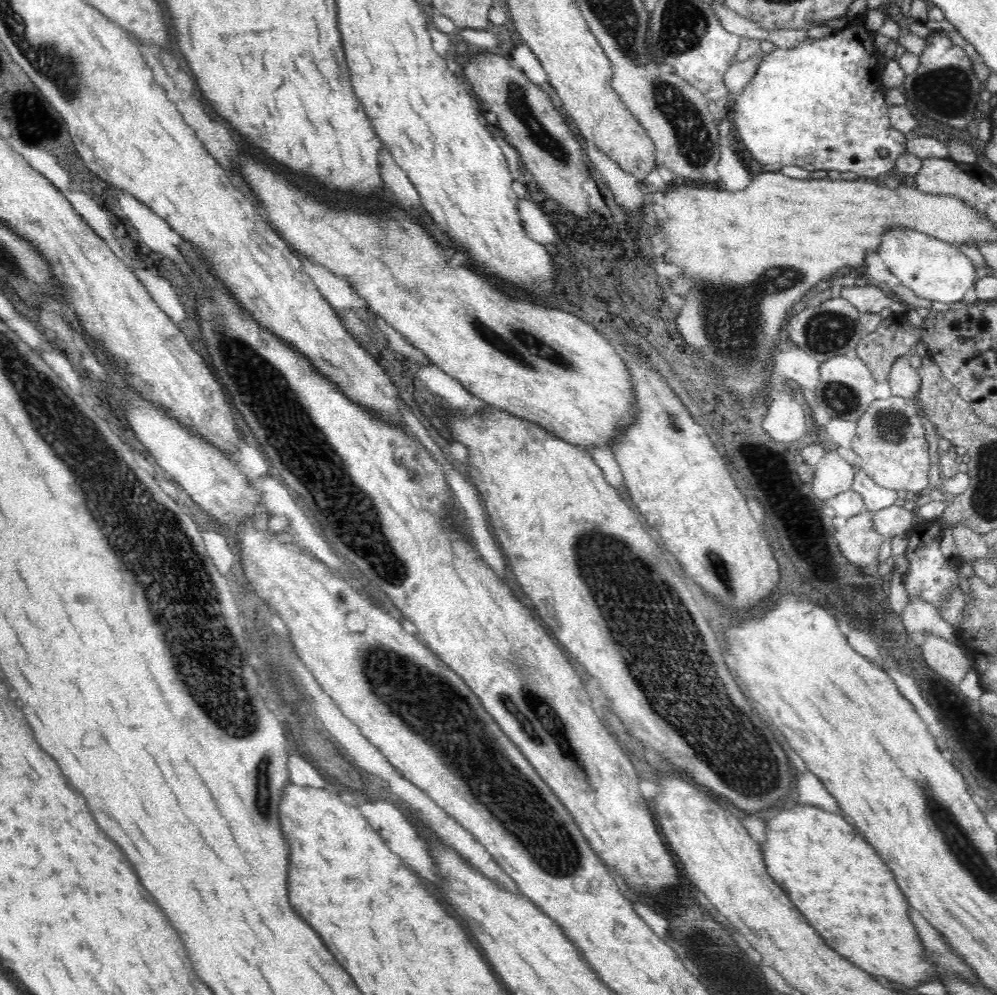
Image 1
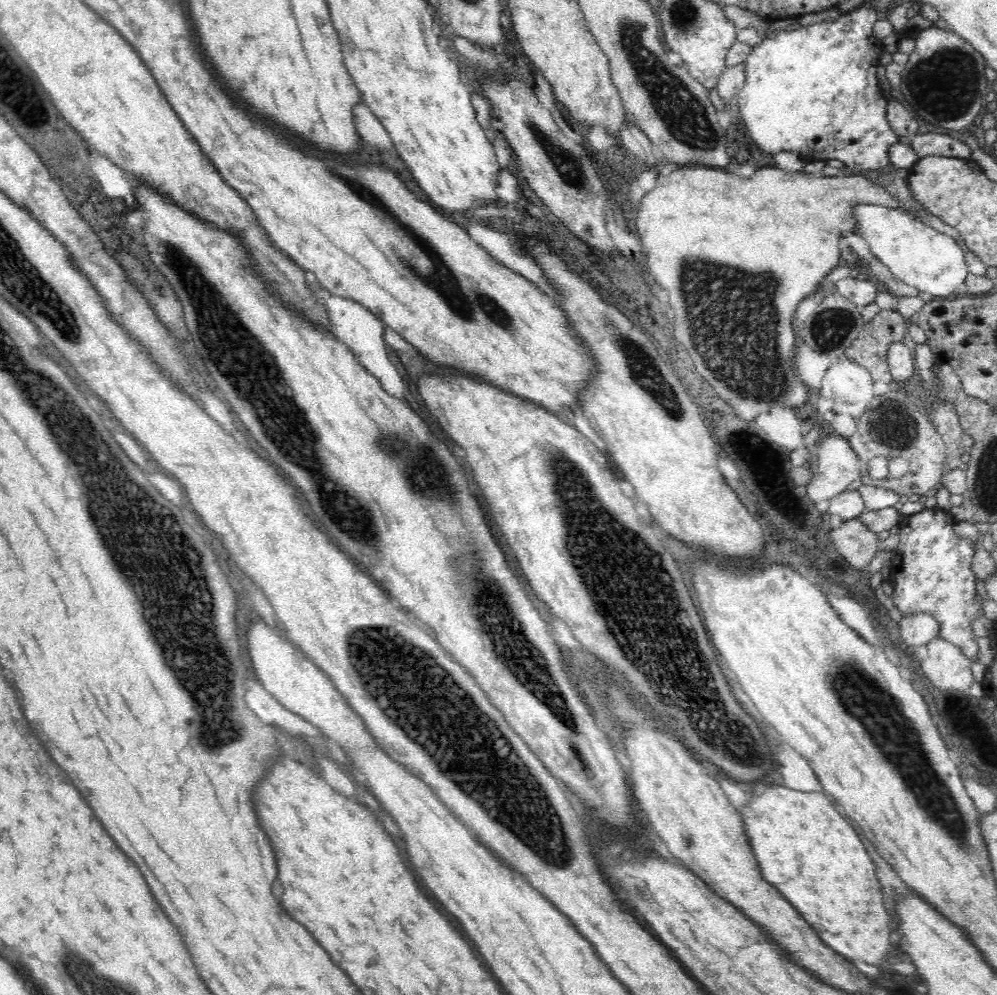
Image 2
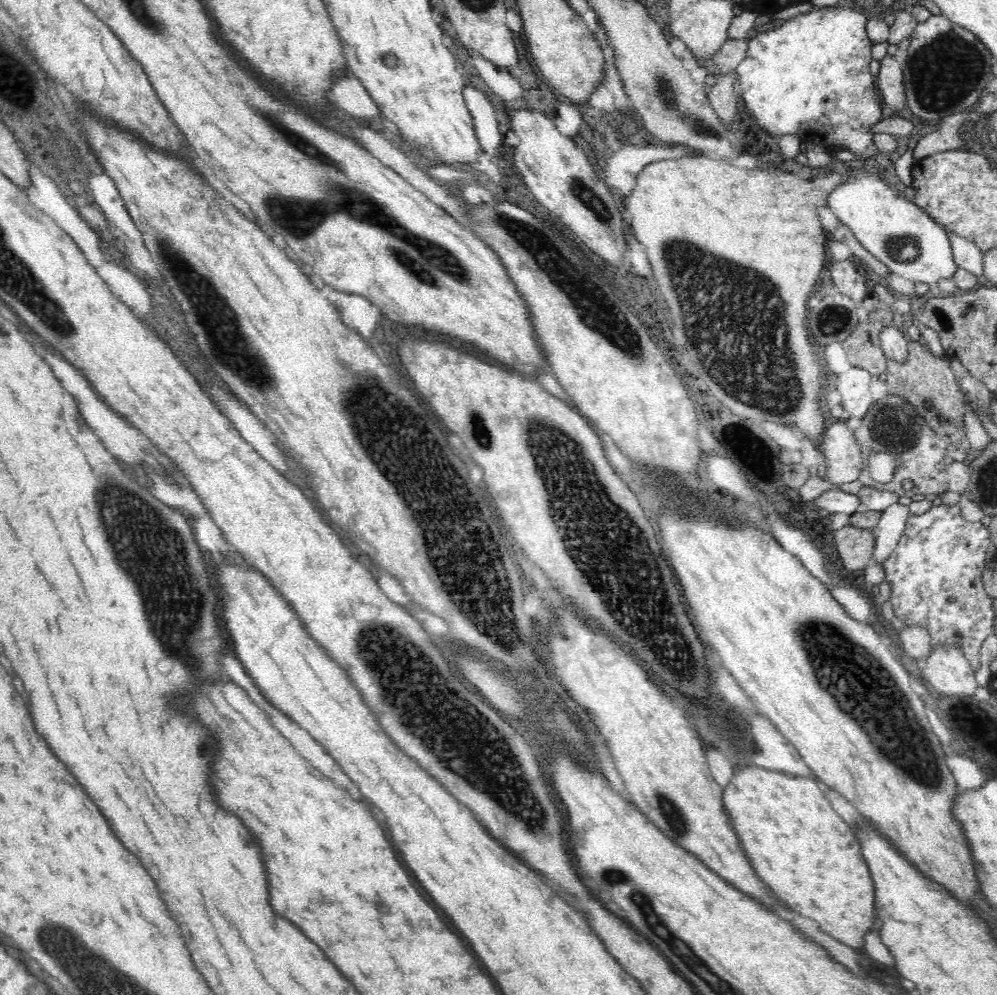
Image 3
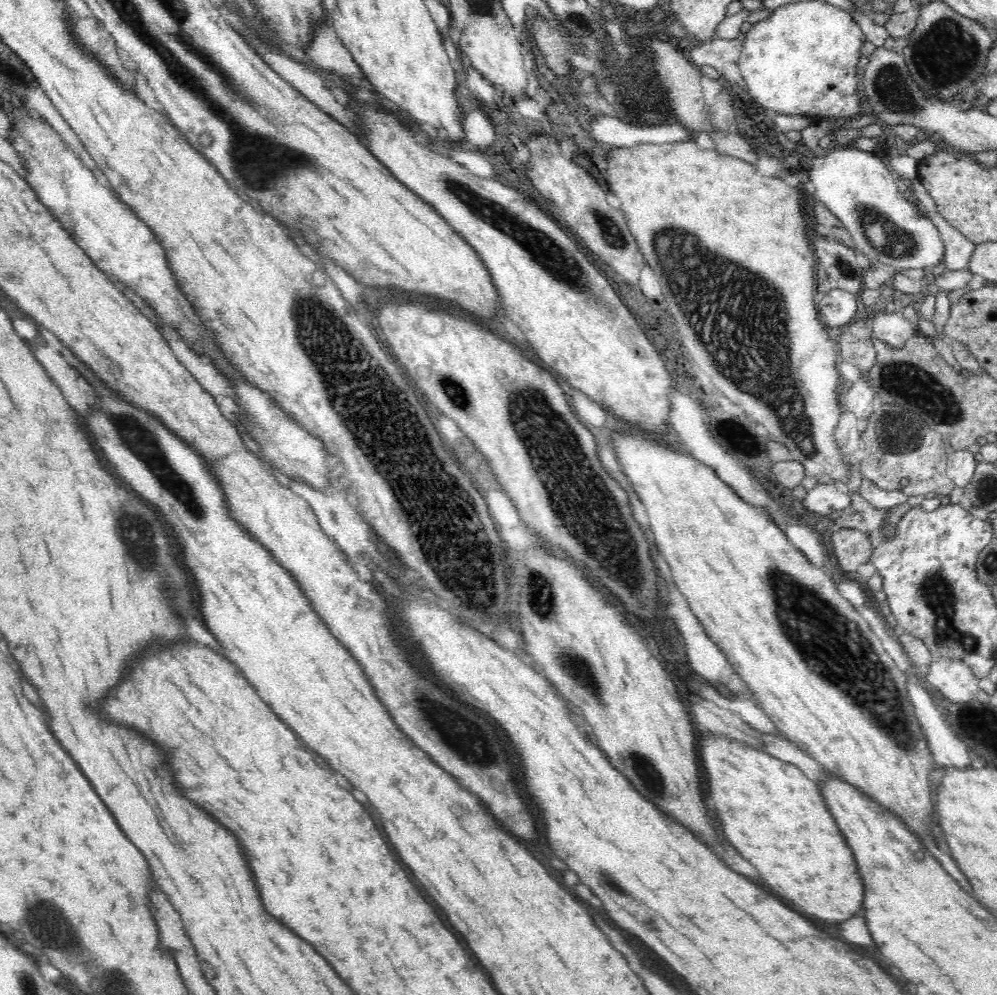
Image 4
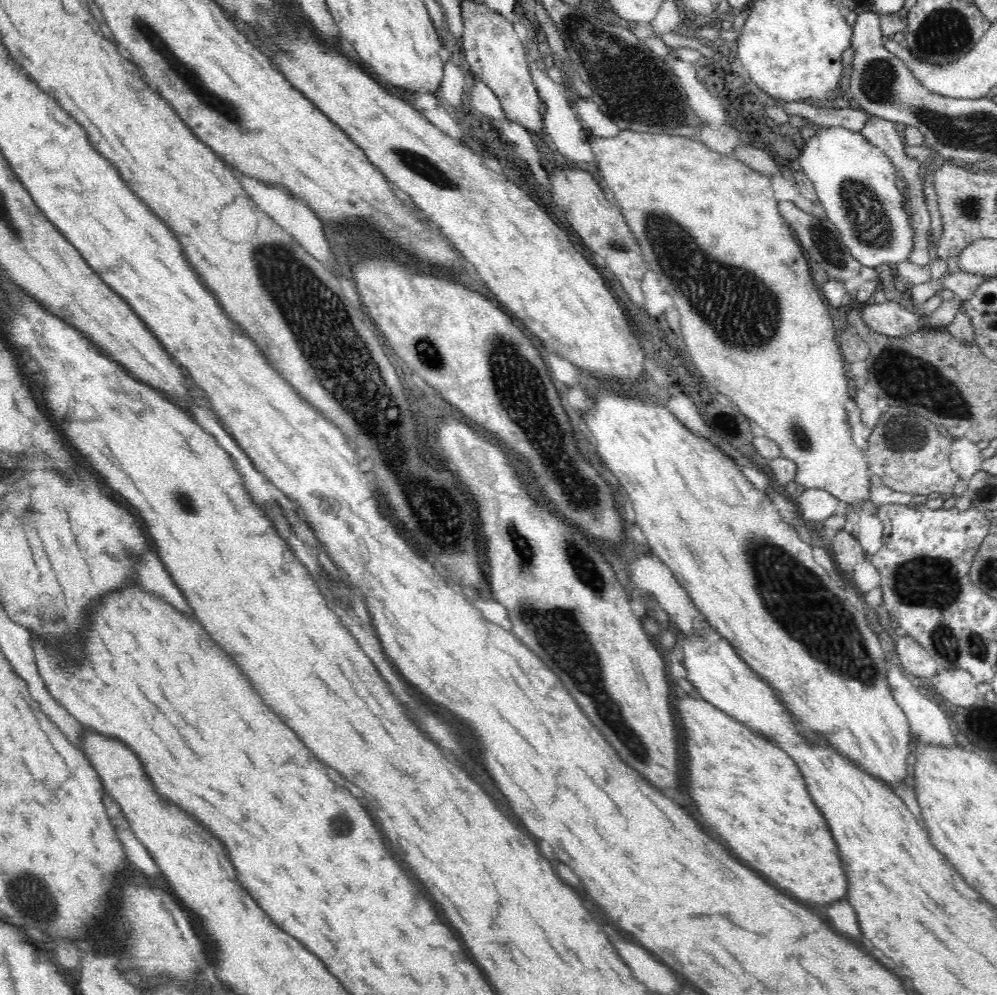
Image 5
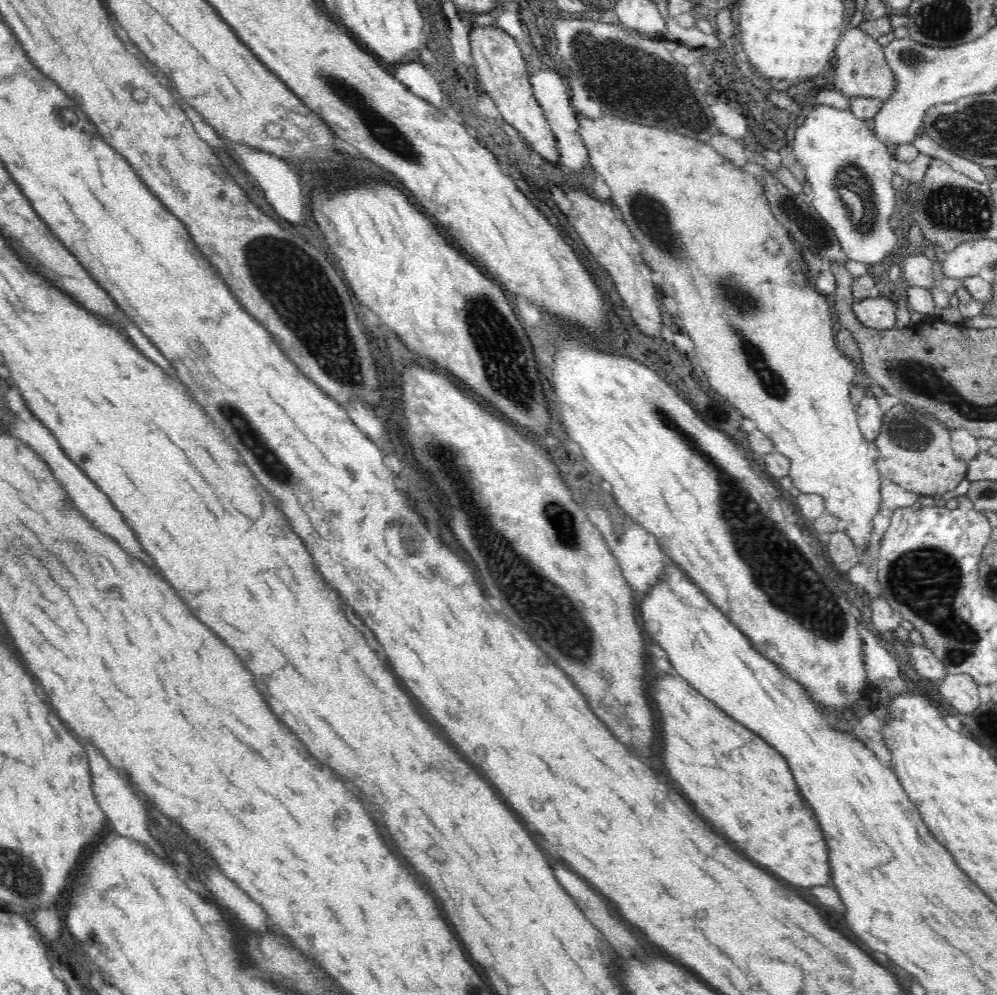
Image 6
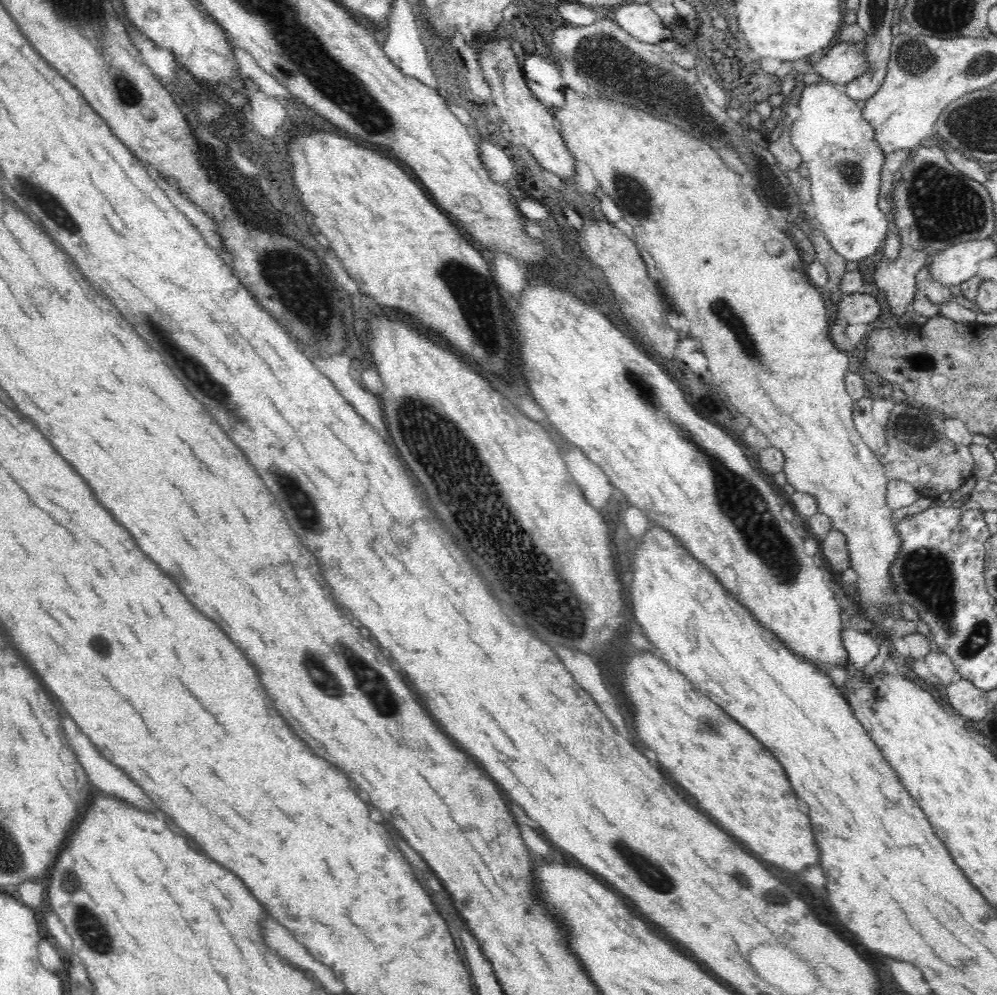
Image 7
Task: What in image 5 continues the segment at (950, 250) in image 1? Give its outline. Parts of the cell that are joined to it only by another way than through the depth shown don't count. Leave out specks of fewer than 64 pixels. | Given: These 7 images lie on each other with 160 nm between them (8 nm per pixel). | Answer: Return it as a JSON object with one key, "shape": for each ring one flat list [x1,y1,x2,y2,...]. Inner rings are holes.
{"shape":[[842,126,818,127,816,134,805,142,798,159,804,174,814,185,827,219,836,225,844,244,856,260,872,268,878,264,894,267,907,260,913,249,913,230,909,223,907,203,896,187,896,168,880,148,872,145,861,132]]}

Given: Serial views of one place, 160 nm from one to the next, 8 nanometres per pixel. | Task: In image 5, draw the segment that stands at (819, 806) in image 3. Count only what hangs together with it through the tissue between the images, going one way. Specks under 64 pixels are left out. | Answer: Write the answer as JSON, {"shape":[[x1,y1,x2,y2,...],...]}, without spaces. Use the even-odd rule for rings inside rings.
{"shape":[[684,695,677,698,676,712,684,730,686,766,690,766,686,768,688,794,702,812,702,820,728,842,740,860,760,872,766,880,774,882,778,888,786,890,786,895,822,905,844,898,848,882,836,852,838,846,832,840,833,834,828,830,822,812,814,806,795,760,775,742,754,733,701,696]]}

